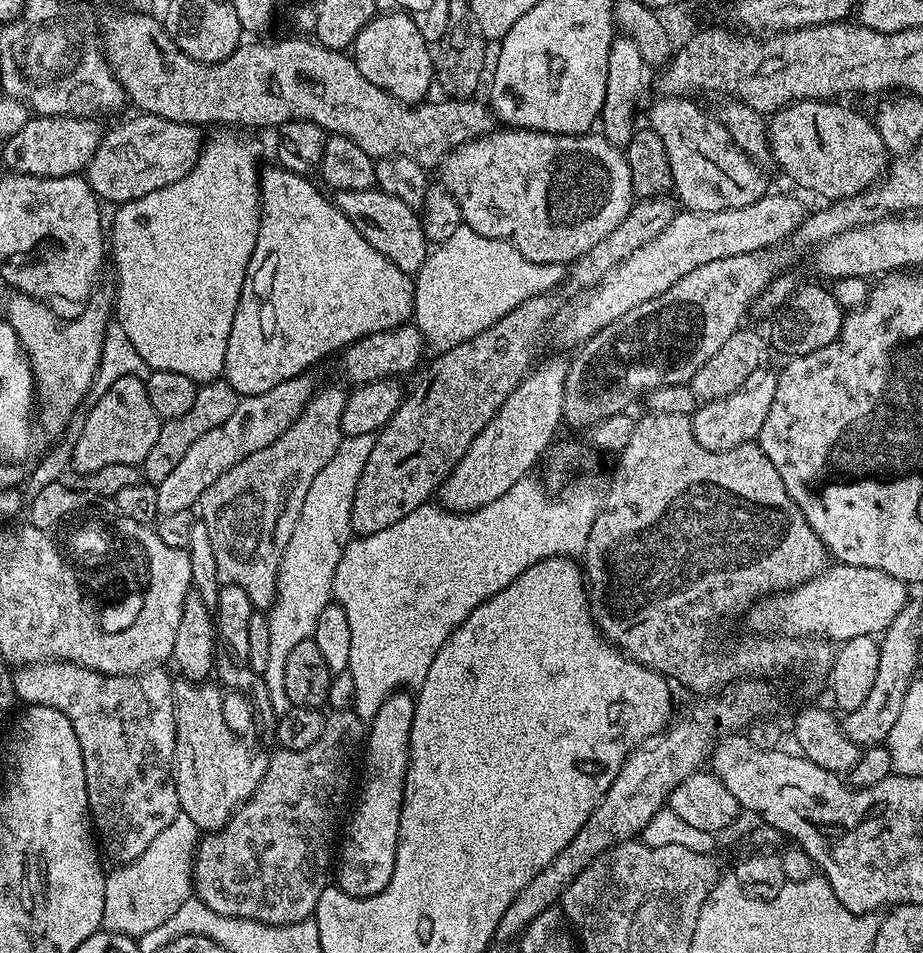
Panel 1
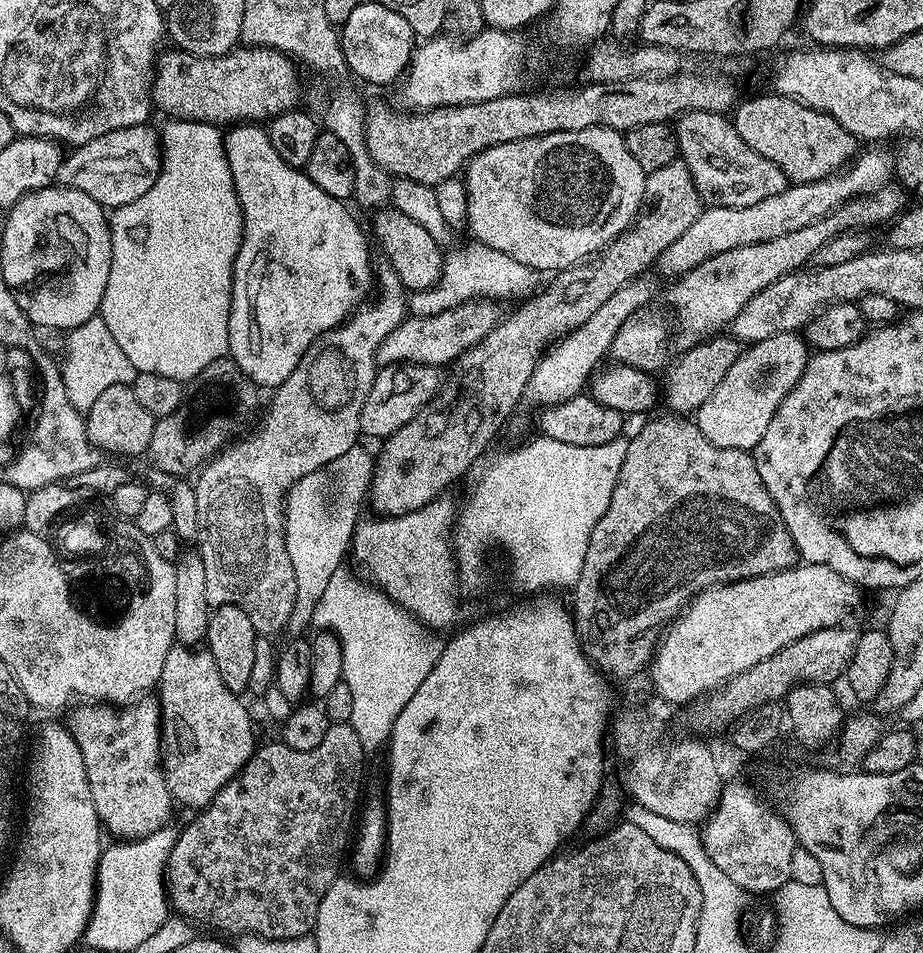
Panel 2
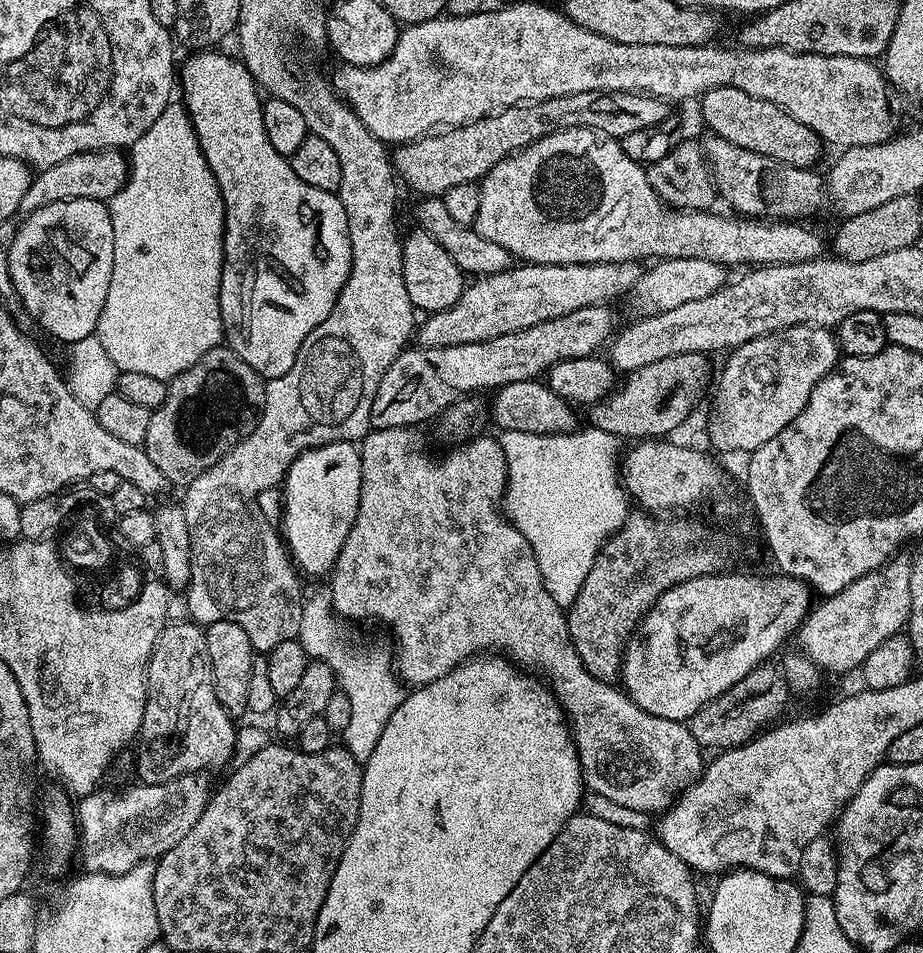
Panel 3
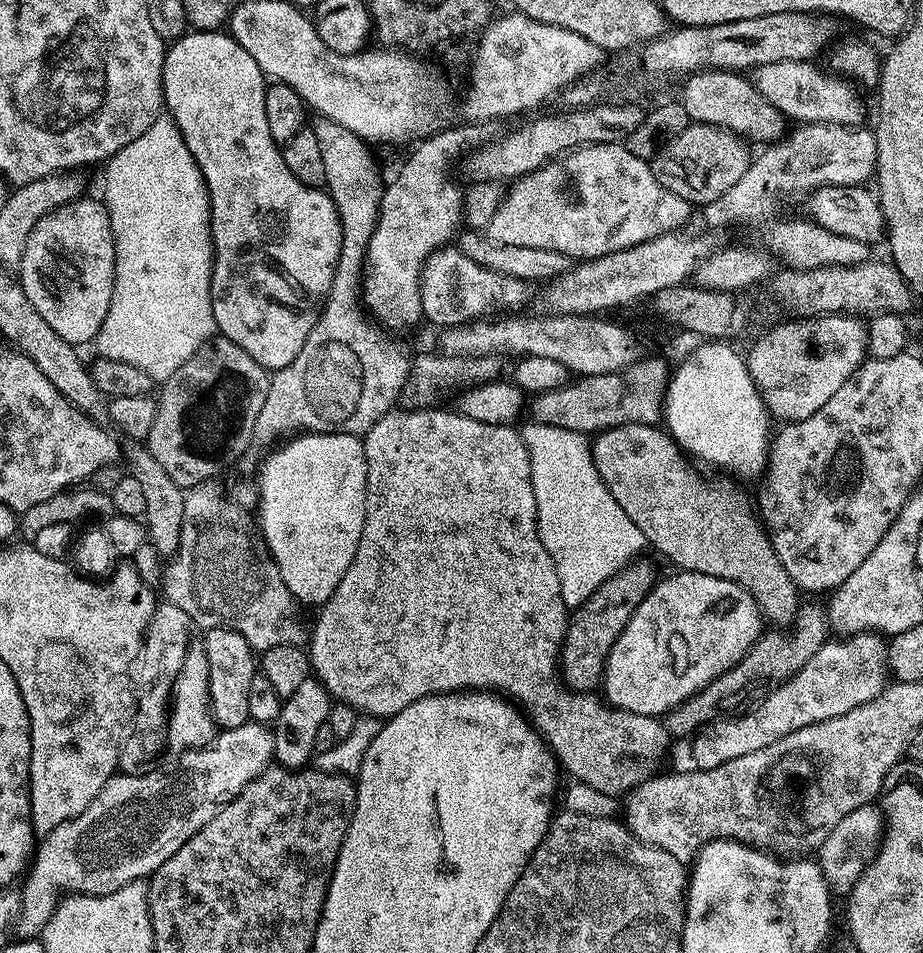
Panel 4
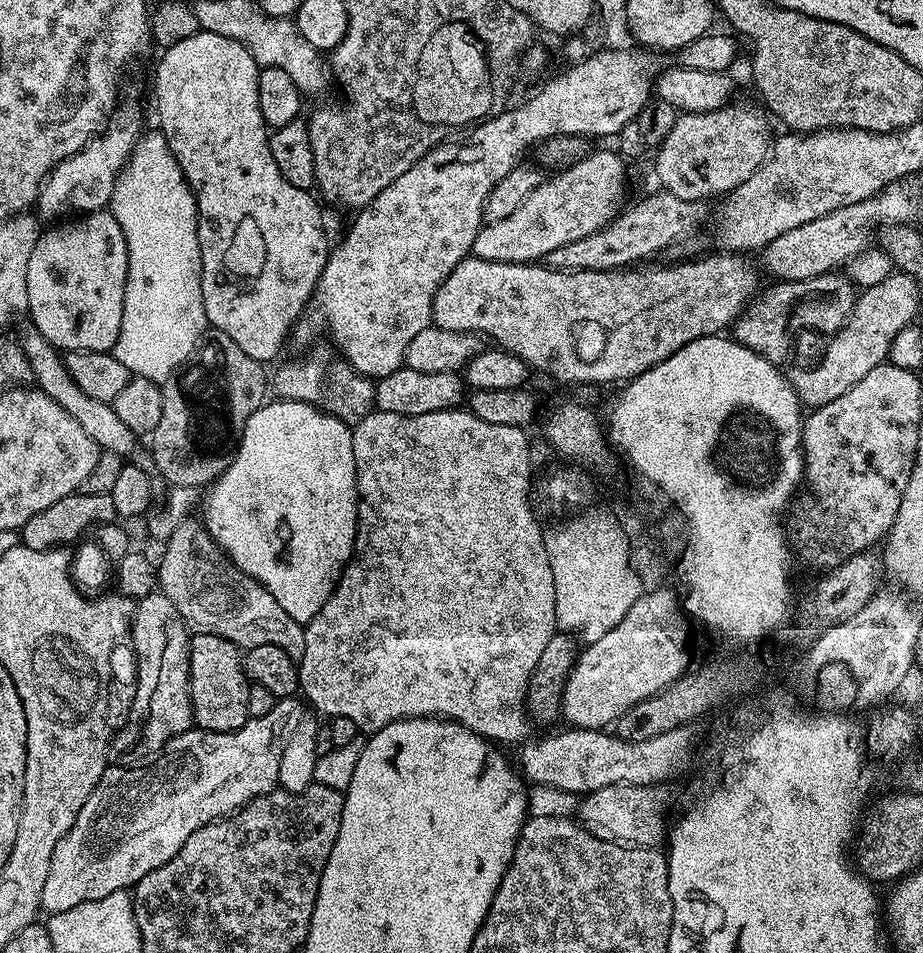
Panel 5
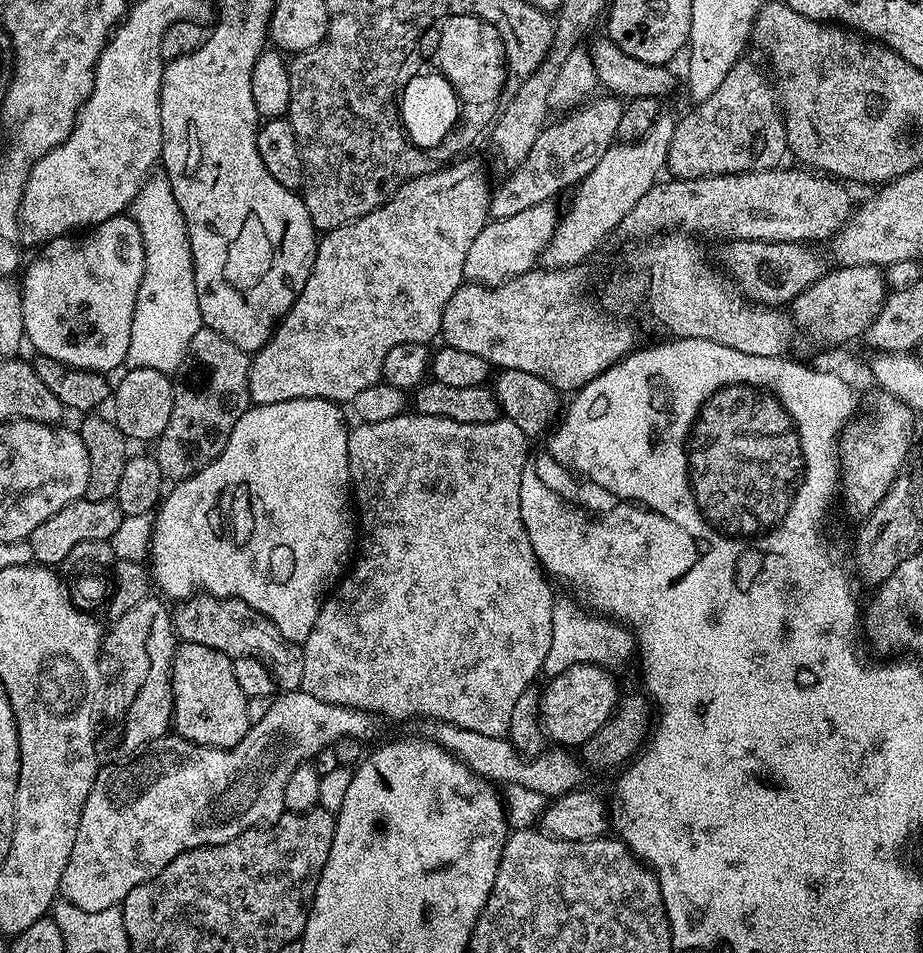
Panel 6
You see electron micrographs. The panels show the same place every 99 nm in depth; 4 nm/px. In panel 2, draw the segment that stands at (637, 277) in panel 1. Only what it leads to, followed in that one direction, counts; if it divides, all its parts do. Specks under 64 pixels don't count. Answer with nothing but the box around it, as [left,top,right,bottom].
[658,146,894,278]

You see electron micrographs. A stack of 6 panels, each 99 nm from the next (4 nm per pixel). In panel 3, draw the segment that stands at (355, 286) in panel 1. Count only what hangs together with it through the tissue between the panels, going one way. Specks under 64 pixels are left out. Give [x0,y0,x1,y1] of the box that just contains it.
[178,50,352,381]

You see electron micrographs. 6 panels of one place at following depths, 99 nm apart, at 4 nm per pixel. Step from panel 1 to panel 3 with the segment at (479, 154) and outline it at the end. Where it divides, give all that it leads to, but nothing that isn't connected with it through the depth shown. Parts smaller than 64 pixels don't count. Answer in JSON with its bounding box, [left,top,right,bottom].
[474,128,826,266]

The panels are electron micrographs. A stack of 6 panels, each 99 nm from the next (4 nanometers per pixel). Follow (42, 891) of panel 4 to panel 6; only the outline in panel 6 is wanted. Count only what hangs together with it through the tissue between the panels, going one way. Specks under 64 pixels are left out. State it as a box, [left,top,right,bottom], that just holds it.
[59,690,377,912]

